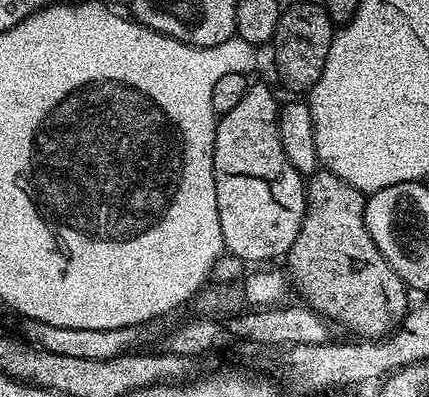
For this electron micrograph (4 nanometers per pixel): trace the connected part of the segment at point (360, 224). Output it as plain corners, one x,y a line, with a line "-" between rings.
318,169
314,174
307,176
306,194
308,204
302,229
298,237
294,237
294,245
286,256
287,274
295,290
296,287
300,290
300,295
304,298
301,300
333,324
341,323
346,330
353,331
357,335
357,340
381,340
393,334
404,322
404,317
410,310
410,302
408,303
410,291
404,286
402,277
394,273
386,257
382,257
378,245
374,245
370,229
366,229
365,192
354,189
354,185
342,181
342,177
334,173

